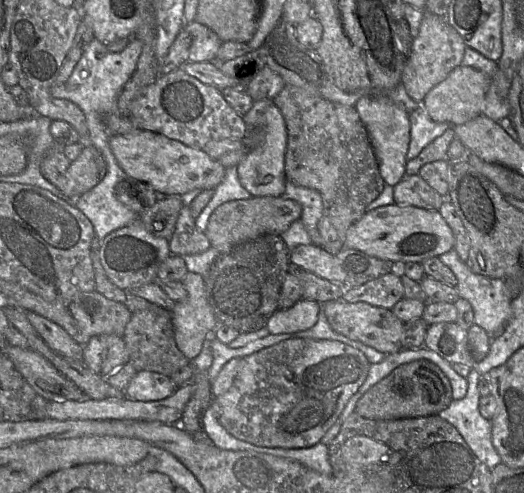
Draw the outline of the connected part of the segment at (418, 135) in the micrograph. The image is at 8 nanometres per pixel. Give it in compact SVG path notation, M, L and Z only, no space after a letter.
M422 106L408 113L410 140L406 160L415 158L424 147L451 128L449 123L434 122Z

